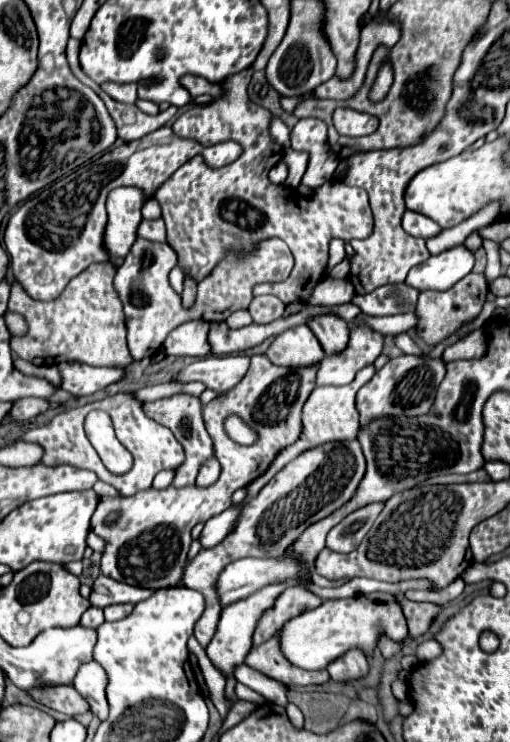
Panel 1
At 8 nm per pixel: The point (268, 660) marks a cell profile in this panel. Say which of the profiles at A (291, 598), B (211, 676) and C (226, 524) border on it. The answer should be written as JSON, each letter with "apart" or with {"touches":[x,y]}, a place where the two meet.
{"A":{"touches":[266,640]},"B":"apart","C":"apart"}

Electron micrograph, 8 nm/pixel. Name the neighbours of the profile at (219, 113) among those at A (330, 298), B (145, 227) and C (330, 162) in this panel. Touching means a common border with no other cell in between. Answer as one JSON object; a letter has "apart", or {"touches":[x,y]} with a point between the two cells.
{"A":{"touches":[315,287]},"B":{"touches":[165,228]},"C":{"touches":[324,183]}}

